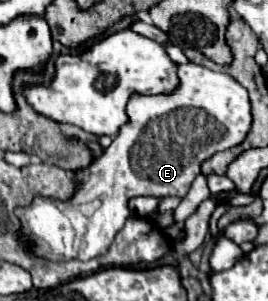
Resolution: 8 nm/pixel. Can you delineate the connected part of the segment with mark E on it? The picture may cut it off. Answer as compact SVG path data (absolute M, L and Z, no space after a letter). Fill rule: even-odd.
M180 64L178 66L180 86L166 98L166 94L160 96L146 96L142 98L136 94L130 100L128 114L130 122L122 126L122 130L116 134L110 148L104 150L100 158L96 158L90 168L78 172L80 184L78 194L70 202L54 202L50 198L36 198L32 204L18 208L16 214L22 222L22 240L28 240L34 244L34 254L50 258L50 260L92 260L108 252L116 232L124 226L126 218L130 216L128 200L136 196L186 196L190 190L190 184L200 174L202 162L212 158L218 152L230 150L234 146L240 146L250 128L252 128L252 106L248 90L238 84L234 78L230 78L224 72L212 72L198 64Z

